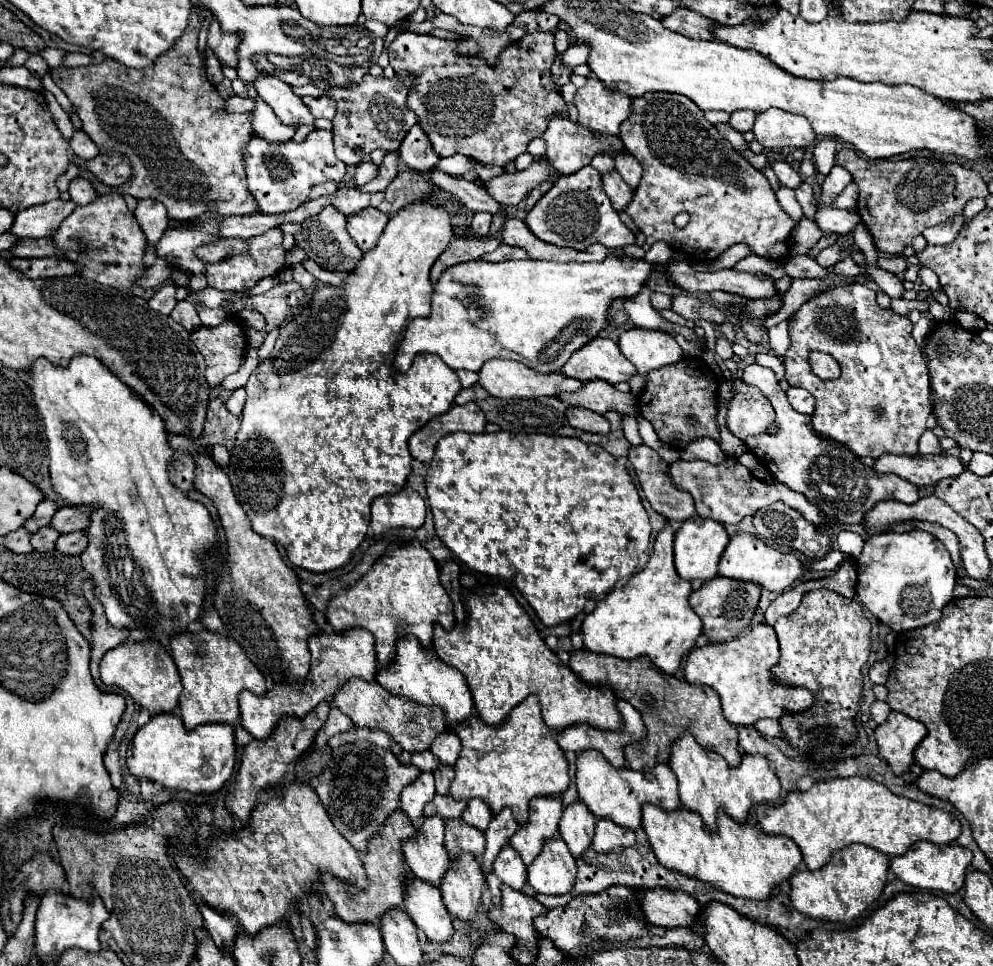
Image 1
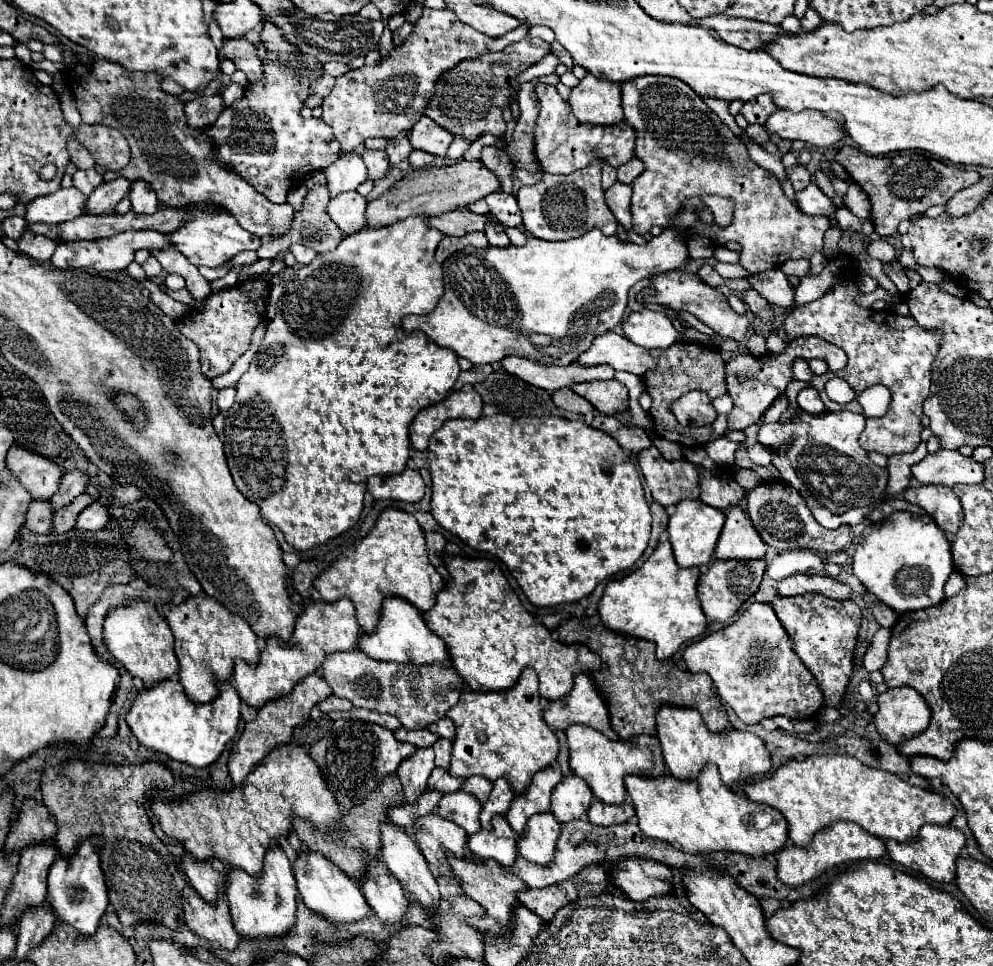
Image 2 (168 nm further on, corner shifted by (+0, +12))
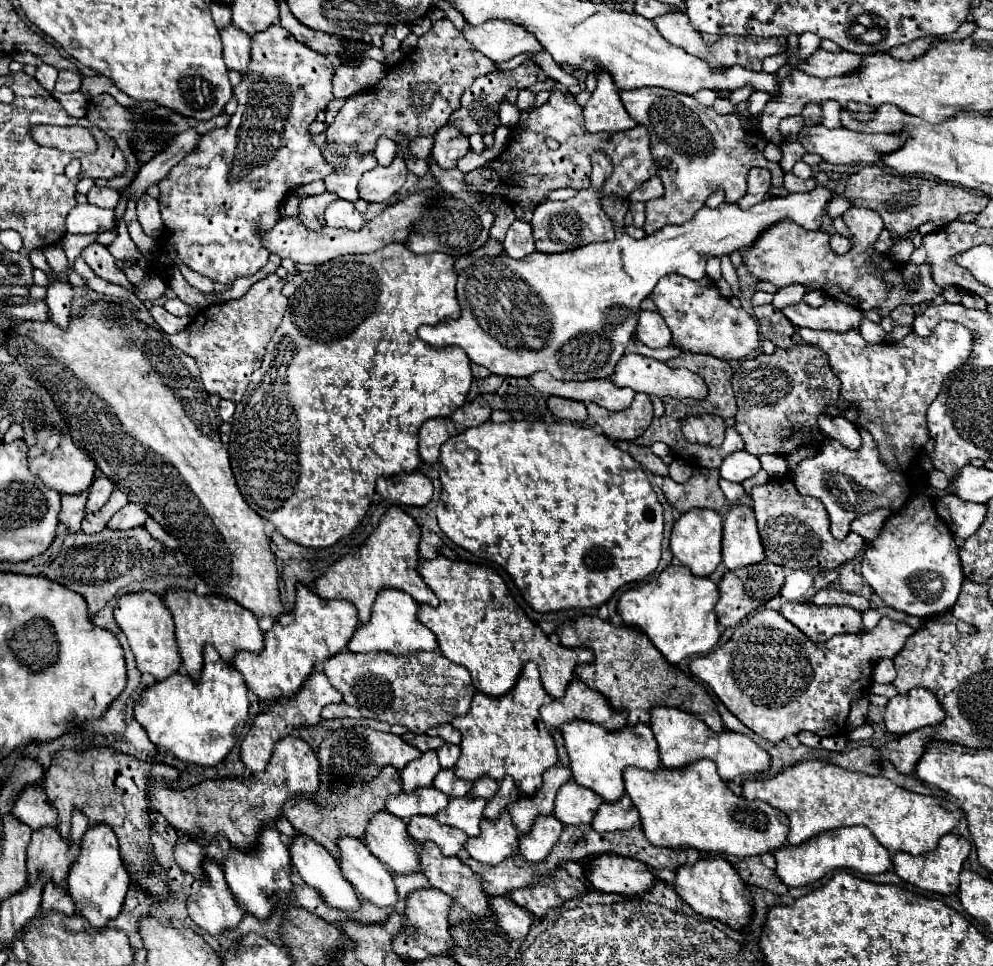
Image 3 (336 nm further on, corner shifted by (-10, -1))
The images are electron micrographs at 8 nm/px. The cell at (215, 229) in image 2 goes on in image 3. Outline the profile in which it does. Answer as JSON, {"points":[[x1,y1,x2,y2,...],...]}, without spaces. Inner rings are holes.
{"points":[[271,26,265,32,257,32,251,40,251,62,241,82,233,88,239,102,237,112,225,128,203,134,197,146,159,182,159,206,167,240,165,244,161,242,161,254,157,260,151,260,151,266,163,276,167,276,169,266,179,264,227,286,231,286,235,278,255,274,269,258,269,252,261,242,261,232,273,228,279,220,279,206,287,192,299,184,323,180,333,170,307,132,315,116,333,100,333,62,293,40,283,26]]}

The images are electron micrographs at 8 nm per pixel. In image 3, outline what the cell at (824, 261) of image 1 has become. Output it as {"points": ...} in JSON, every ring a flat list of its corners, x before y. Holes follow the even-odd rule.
{"points":[[837,232,831,234,831,250,835,254,845,254,849,248,851,248,851,242,845,236,839,236]]}

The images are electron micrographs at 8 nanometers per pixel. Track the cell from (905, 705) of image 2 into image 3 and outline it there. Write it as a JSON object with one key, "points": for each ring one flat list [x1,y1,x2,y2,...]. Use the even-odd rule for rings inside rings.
{"points":[[913,688,907,694,897,694,885,706,883,722,893,734,909,734,923,726,935,726,945,712,937,696,925,688]]}

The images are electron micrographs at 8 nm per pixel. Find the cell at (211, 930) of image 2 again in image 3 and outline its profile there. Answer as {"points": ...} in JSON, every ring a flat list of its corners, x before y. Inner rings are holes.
{"points":[[205,860,205,878,193,880,187,910,189,918,209,934,219,934,225,928,235,928,243,918,243,910,237,906,233,892,229,890,223,868,217,862]]}

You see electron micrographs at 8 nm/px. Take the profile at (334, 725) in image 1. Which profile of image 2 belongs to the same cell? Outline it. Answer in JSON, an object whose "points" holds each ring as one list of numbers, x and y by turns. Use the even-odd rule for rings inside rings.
{"points":[[331,695,323,703,319,703,317,707,321,709,321,713,329,713,329,711,349,711,353,705,349,701,345,701,345,699,339,699,339,697]]}

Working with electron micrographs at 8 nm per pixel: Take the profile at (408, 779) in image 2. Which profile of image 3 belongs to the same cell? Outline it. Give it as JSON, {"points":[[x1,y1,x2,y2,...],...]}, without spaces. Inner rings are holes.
{"points":[[429,750,425,752,421,758,409,762,401,772,401,780,403,780,403,792,413,792,415,788,425,788,433,784,433,778,439,774,441,766,437,760,437,752]]}

